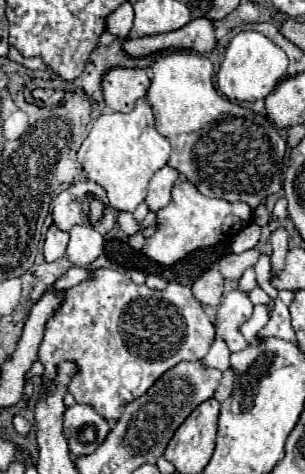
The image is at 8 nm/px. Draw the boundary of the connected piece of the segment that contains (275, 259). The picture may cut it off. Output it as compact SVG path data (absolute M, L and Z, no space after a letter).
M278 226L274 232L272 232L272 238L270 238L270 244L272 244L272 272L278 272L284 268L284 256L288 252L288 230L284 226Z

